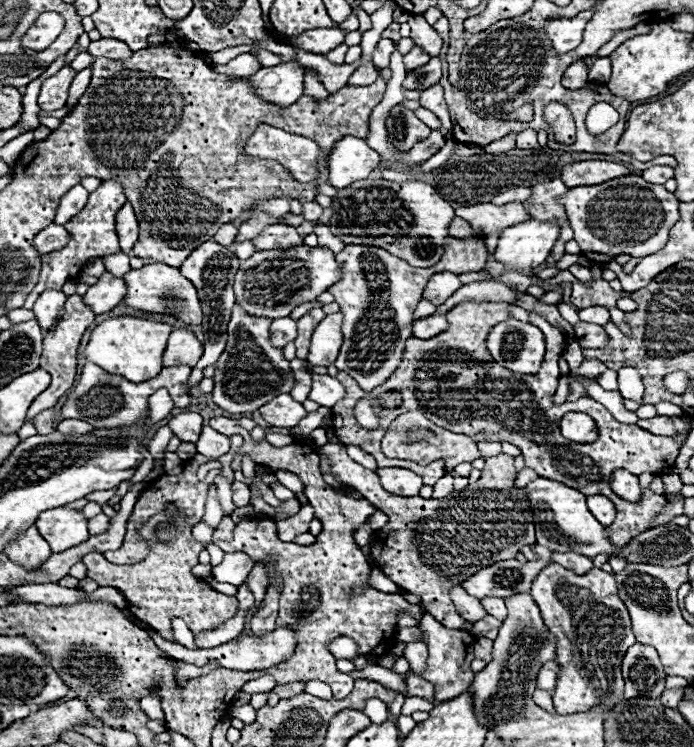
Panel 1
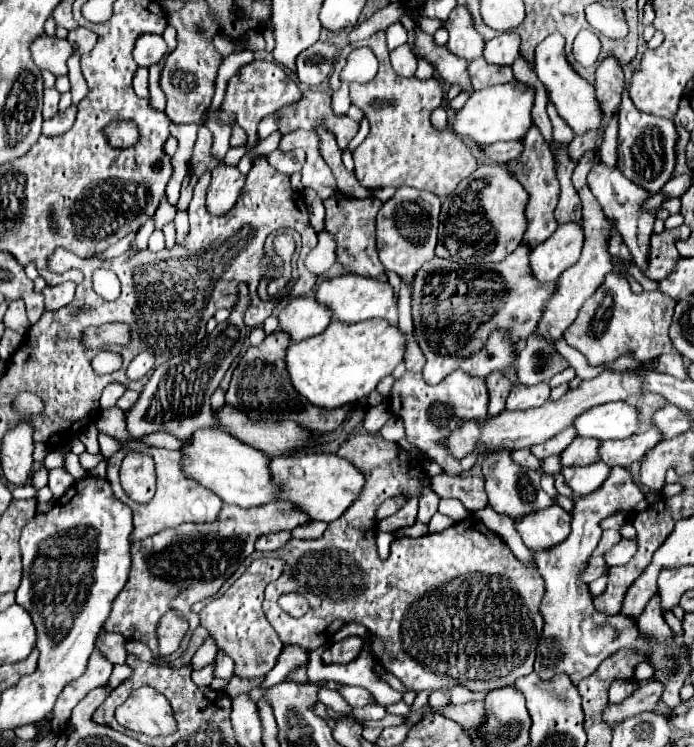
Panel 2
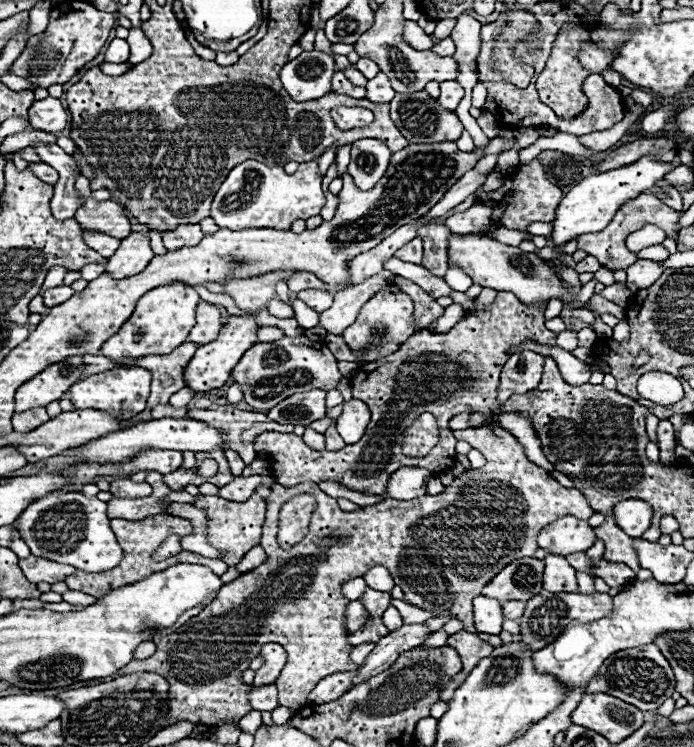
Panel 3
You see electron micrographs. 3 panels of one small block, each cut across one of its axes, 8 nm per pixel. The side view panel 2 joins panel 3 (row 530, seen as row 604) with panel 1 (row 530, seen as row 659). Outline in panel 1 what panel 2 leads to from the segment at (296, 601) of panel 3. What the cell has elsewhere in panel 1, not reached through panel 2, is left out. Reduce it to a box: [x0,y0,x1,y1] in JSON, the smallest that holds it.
[316,442,536,628]

